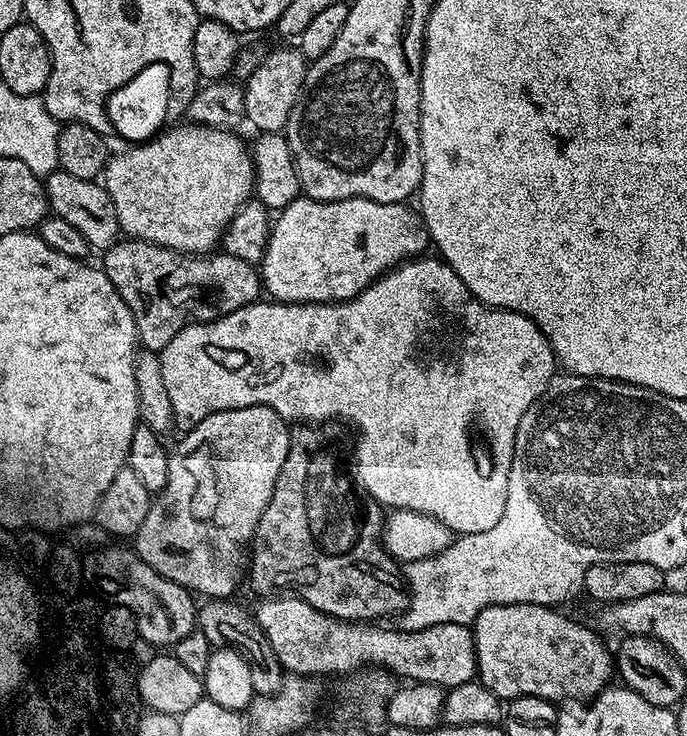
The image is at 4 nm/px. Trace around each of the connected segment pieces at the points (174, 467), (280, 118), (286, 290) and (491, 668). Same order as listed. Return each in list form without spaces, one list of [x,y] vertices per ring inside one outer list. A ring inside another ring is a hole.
[[[255,404],[245,408],[231,408],[225,412],[215,412],[210,414],[205,420],[200,420],[197,424],[191,425],[187,431],[188,433],[185,434],[184,441],[176,449],[174,447],[171,449],[168,457],[168,465],[170,466],[168,485],[163,492],[159,493],[158,499],[148,511],[146,522],[142,522],[142,526],[136,531],[134,550],[150,567],[156,568],[158,574],[162,574],[168,580],[173,580],[174,583],[179,584],[182,588],[187,588],[189,592],[193,594],[201,592],[204,598],[228,598],[233,595],[232,591],[243,580],[245,583],[246,569],[250,564],[250,545],[255,541],[256,527],[276,490],[276,483],[282,474],[288,451],[292,445],[290,424],[289,421],[278,415],[273,408],[268,408],[264,404]]]
[[[299,47],[276,48],[265,55],[258,70],[250,75],[244,89],[244,115],[247,123],[253,124],[257,133],[283,133],[288,127],[288,119],[294,106],[300,101],[300,92],[304,88],[304,76],[310,64],[305,60]]]
[[[298,198],[293,204],[287,204],[275,217],[272,228],[272,237],[268,243],[268,249],[262,261],[262,288],[269,292],[271,299],[286,304],[330,304],[342,300],[349,300],[358,295],[363,288],[368,288],[385,272],[421,255],[424,247],[429,247],[430,237],[428,227],[424,225],[424,218],[415,207],[407,208],[407,203],[387,204],[386,202],[374,202],[370,198],[346,198],[345,200],[310,200]]]
[[[495,604],[476,615],[476,671],[480,683],[507,702],[519,696],[537,696],[553,702],[588,702],[614,680],[614,656],[592,628],[563,616],[547,604]]]

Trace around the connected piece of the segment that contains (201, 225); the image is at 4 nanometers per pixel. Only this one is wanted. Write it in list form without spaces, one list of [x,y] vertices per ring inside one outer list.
[[[184,122],[181,128],[169,127],[161,131],[155,138],[137,143],[135,146],[128,146],[125,152],[109,155],[108,164],[102,173],[102,183],[105,190],[110,194],[114,202],[114,210],[118,214],[120,231],[125,237],[135,238],[137,240],[148,240],[152,244],[161,244],[163,248],[172,248],[176,252],[187,252],[189,254],[208,254],[213,251],[212,248],[221,243],[226,226],[238,214],[241,206],[253,195],[256,182],[256,170],[252,167],[252,153],[249,145],[243,144],[235,135],[235,131],[226,128],[210,128],[207,124],[198,124],[195,122]]]

